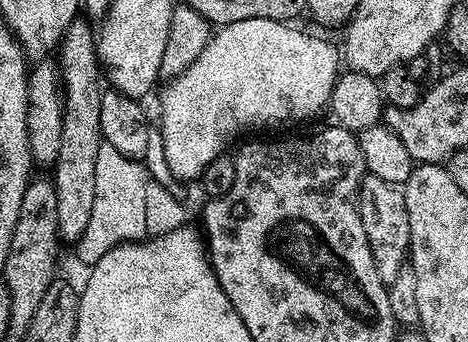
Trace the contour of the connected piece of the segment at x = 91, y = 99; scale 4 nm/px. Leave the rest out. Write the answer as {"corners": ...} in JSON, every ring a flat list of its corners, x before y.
{"corners":[[77,18,64,32,64,38,58,45,58,63,60,66,60,83,62,85,62,146,58,146,58,158,54,161,56,176,54,183,58,194,58,230,60,240,75,242,82,238,86,225,90,222,90,210,94,210,94,166,98,166,98,150,102,143,99,128,99,102,102,93,102,69,96,55,94,32,84,18]]}

